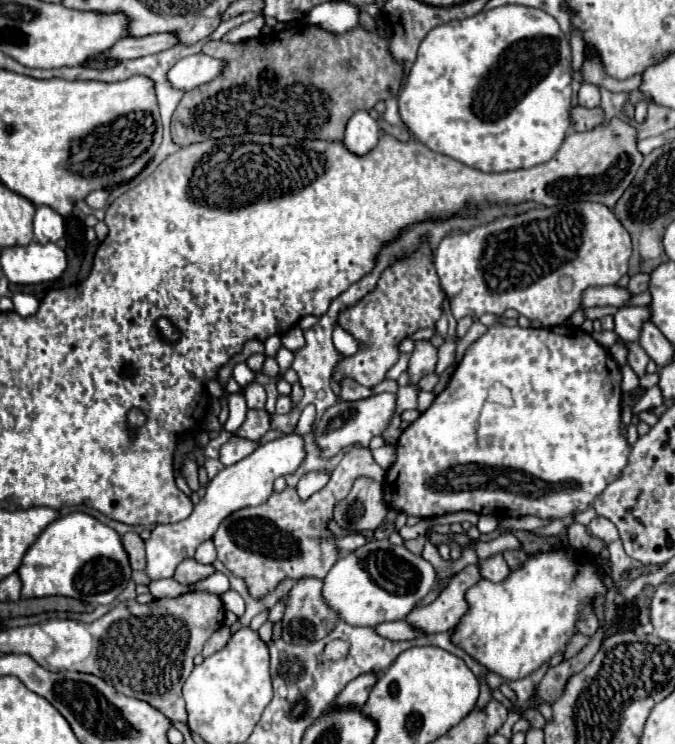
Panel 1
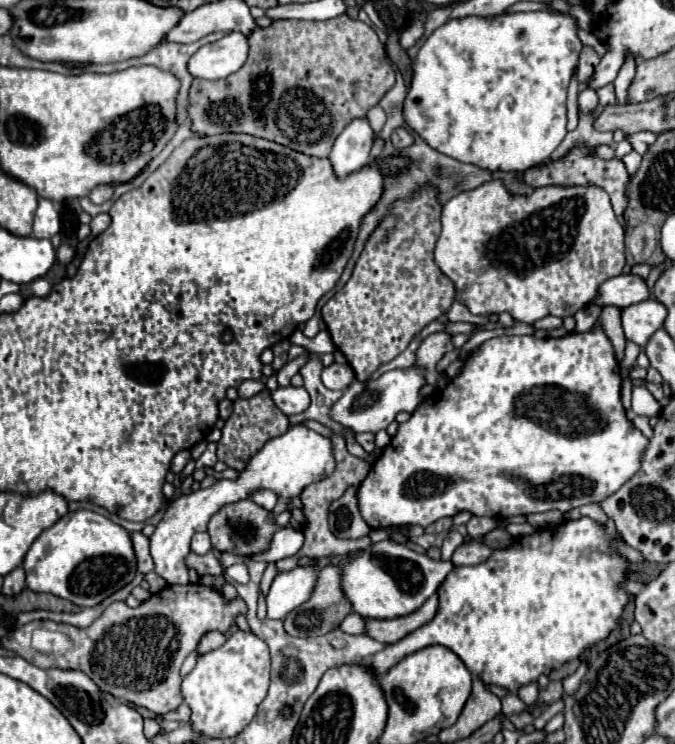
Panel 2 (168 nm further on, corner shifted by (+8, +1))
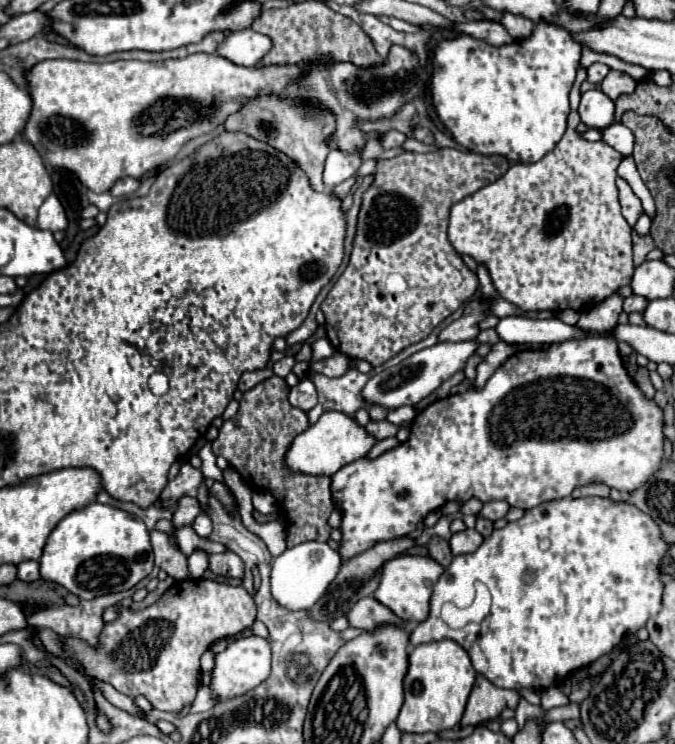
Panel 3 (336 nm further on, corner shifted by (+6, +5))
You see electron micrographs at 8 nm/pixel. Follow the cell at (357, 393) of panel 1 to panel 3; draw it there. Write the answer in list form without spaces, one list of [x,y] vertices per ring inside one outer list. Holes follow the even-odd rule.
[[[336,352],[334,356],[330,356],[330,358],[324,360],[324,362],[314,362],[314,364],[310,364],[310,368],[312,368],[314,372],[324,374],[324,376],[338,378],[338,376],[346,374],[346,370],[348,370],[348,358],[346,358],[344,354],[340,354],[340,352]]]

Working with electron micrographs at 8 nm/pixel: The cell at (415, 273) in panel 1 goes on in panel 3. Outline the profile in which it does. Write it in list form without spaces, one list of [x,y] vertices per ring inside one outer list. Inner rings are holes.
[[[440,148],[430,154],[402,152],[390,160],[378,160],[376,180],[362,200],[350,264],[320,306],[326,316],[326,338],[338,352],[382,366],[406,346],[424,340],[444,318],[476,294],[476,274],[464,266],[448,242],[448,212],[452,204],[496,182],[508,166],[508,160],[502,156],[482,156],[454,148]]]

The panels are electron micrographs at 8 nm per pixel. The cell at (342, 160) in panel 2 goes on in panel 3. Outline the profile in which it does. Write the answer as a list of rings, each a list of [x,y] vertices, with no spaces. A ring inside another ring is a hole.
[[[330,150],[324,168],[326,188],[334,188],[340,182],[352,178],[362,166],[362,154],[342,154],[342,150]]]

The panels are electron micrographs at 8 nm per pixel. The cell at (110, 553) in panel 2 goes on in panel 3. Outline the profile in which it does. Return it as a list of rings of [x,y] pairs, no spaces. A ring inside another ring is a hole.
[[[98,502],[64,516],[48,536],[38,562],[44,580],[64,586],[80,600],[130,590],[154,568],[150,536],[144,522],[124,510]]]

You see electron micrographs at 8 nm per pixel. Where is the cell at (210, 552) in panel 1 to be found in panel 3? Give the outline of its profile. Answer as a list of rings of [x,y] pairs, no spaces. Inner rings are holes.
[[[202,514],[202,516],[198,516],[196,520],[194,520],[194,532],[200,536],[200,538],[208,538],[210,536],[210,532],[212,532],[212,522],[210,522],[210,518],[208,518],[208,514]]]

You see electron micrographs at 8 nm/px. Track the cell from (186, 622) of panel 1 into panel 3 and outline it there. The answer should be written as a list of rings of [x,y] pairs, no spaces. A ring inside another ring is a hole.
[[[188,578],[168,588],[158,602],[144,610],[120,606],[118,618],[104,624],[94,646],[70,636],[64,638],[64,650],[90,678],[108,682],[130,698],[142,694],[154,708],[178,714],[194,702],[200,656],[214,640],[252,628],[254,620],[256,604],[244,586]]]

